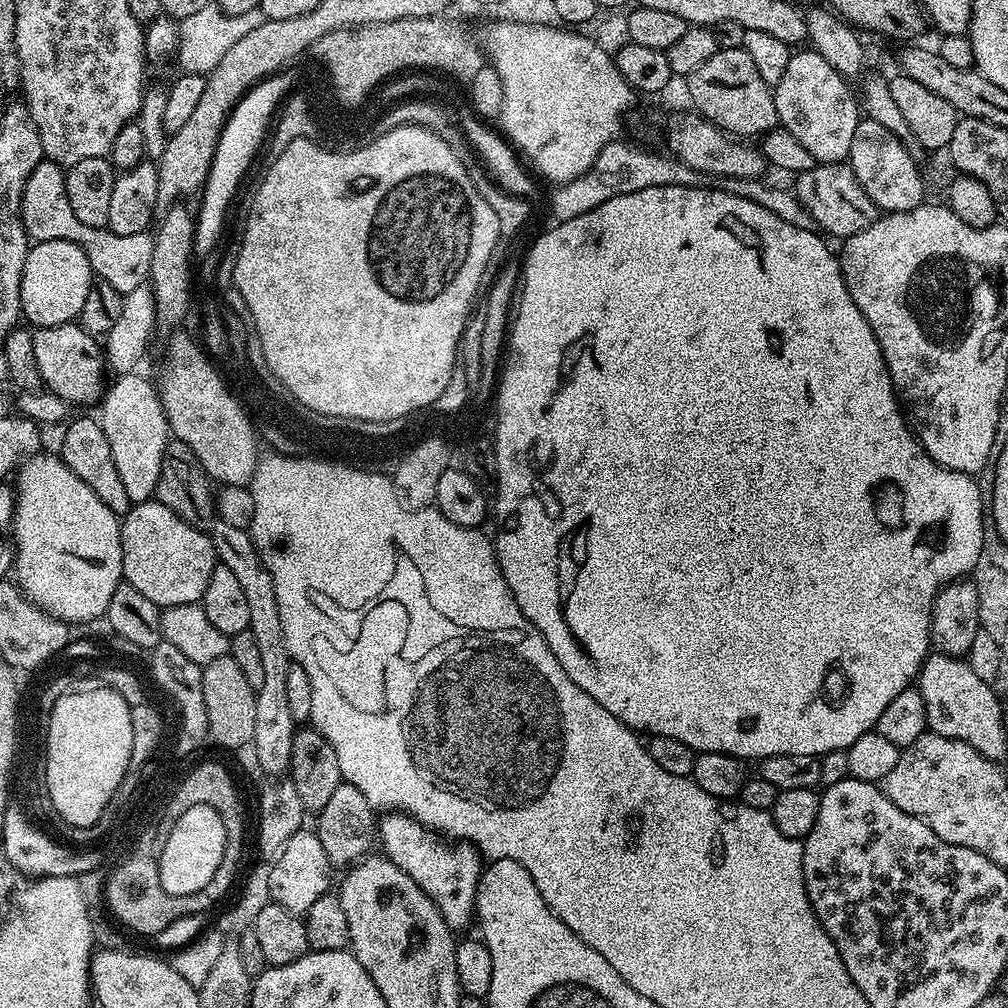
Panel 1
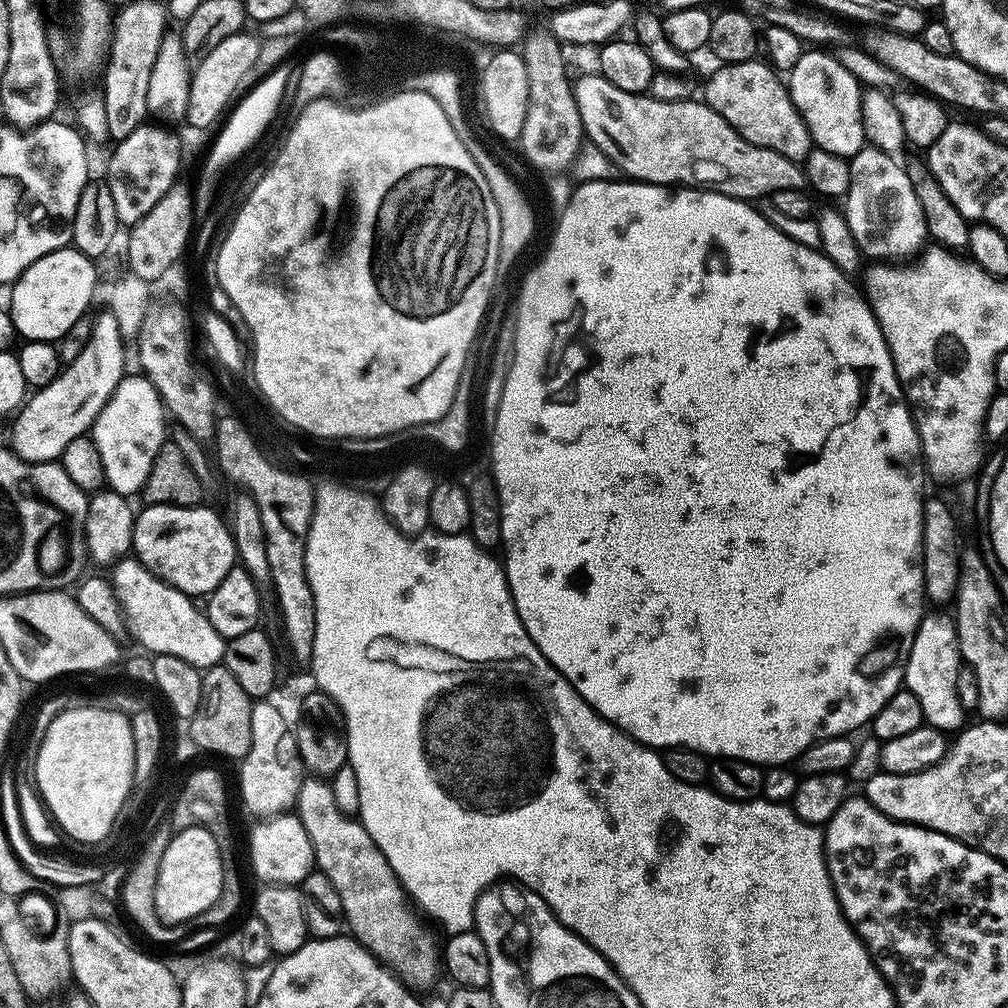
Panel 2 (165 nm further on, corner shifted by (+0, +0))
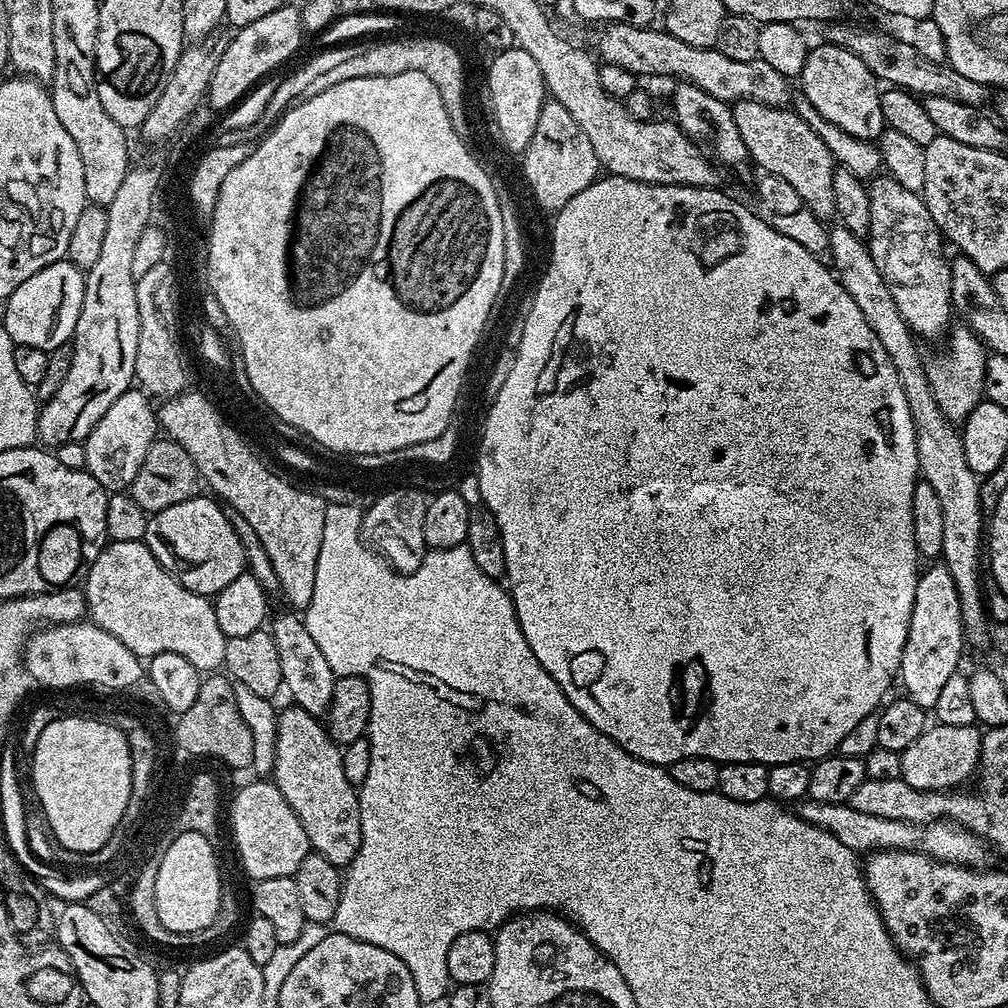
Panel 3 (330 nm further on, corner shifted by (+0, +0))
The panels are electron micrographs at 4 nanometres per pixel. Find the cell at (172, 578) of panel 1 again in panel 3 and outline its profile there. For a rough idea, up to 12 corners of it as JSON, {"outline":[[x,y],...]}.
{"outline":[[198,494],[143,539],[179,584],[215,597],[246,571],[224,508]]}

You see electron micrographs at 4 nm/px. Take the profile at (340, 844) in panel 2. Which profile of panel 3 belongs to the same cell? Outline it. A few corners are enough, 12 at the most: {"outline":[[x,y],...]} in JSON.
{"outline":[[277,715],[276,788],[311,851],[347,866],[360,798],[325,725]]}

